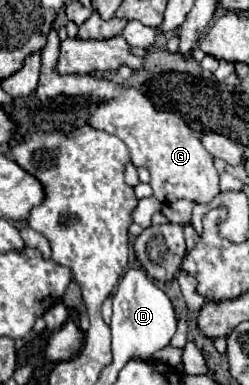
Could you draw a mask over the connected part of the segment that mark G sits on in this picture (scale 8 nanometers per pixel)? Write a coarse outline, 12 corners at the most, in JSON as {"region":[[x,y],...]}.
{"region":[[42,49],[36,95],[100,101],[94,129],[120,137],[160,203],[220,193],[212,155],[172,107],[94,75],[54,71]]}

